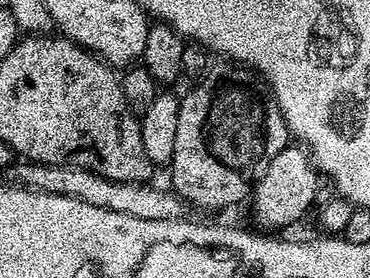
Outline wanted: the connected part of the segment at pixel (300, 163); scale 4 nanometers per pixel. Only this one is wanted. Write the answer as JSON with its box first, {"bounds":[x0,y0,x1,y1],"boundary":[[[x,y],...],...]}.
{"bounds":[251,144,319,232],"boundary":[[[290,144],[283,148],[273,158],[264,163],[260,171],[261,179],[256,179],[251,190],[251,203],[253,202],[253,218],[262,226],[265,232],[281,232],[284,226],[297,222],[318,201],[317,178],[319,171],[313,165],[312,158],[300,145]]]}

